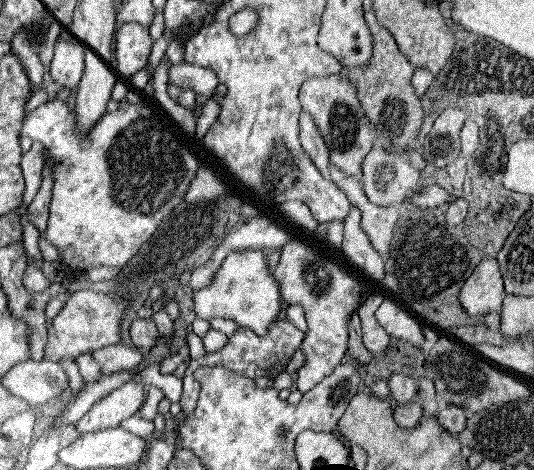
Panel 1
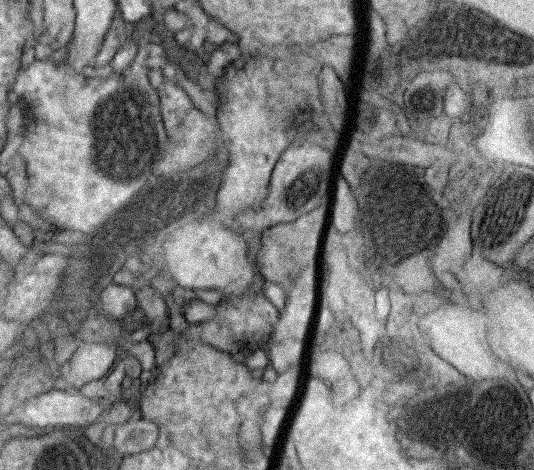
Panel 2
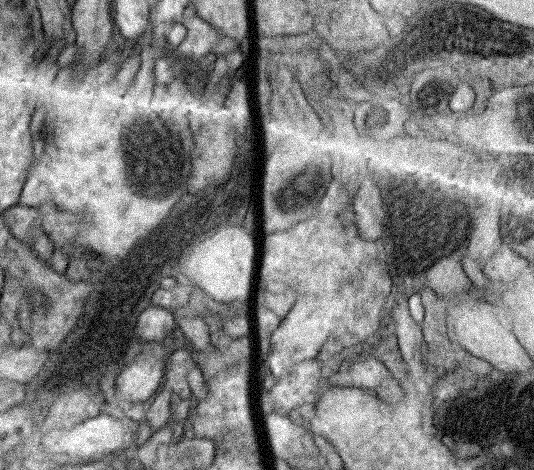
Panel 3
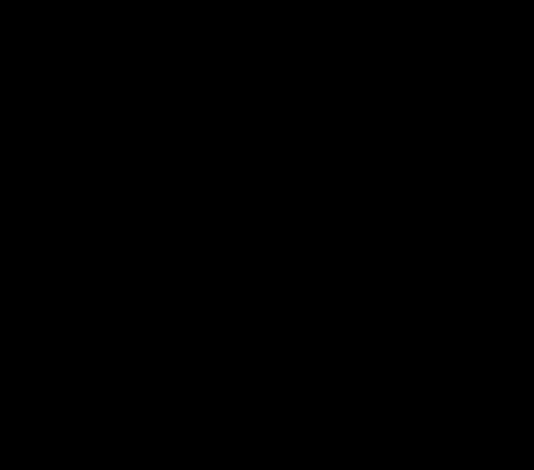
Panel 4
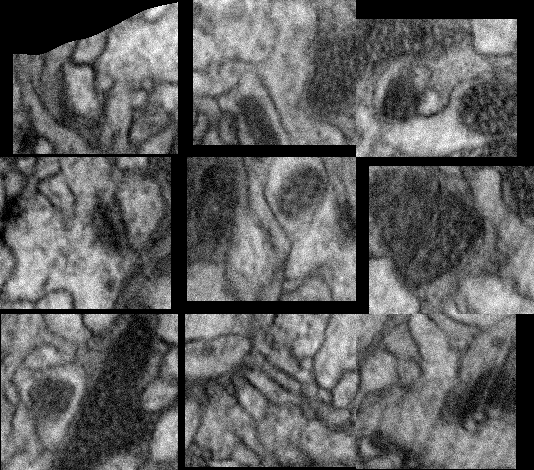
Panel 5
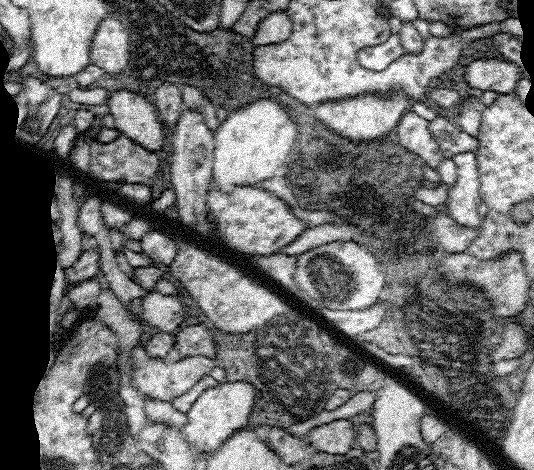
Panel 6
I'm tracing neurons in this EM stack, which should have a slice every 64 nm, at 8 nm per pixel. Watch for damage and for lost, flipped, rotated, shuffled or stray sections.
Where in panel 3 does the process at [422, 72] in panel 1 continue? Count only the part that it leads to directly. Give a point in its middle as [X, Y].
[395, 23]

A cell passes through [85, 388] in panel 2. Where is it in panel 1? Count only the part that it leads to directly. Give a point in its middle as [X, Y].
[135, 426]

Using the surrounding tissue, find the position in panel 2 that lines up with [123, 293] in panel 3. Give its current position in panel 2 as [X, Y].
[85, 269]

